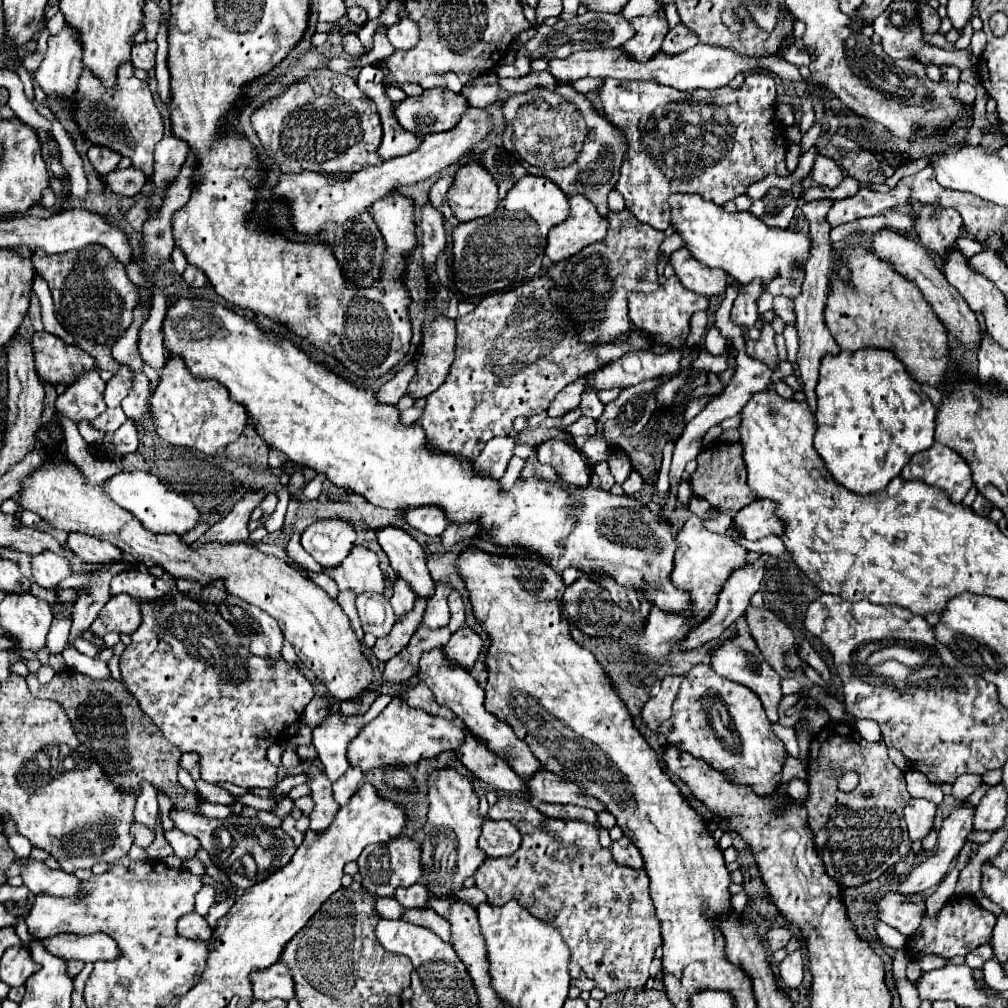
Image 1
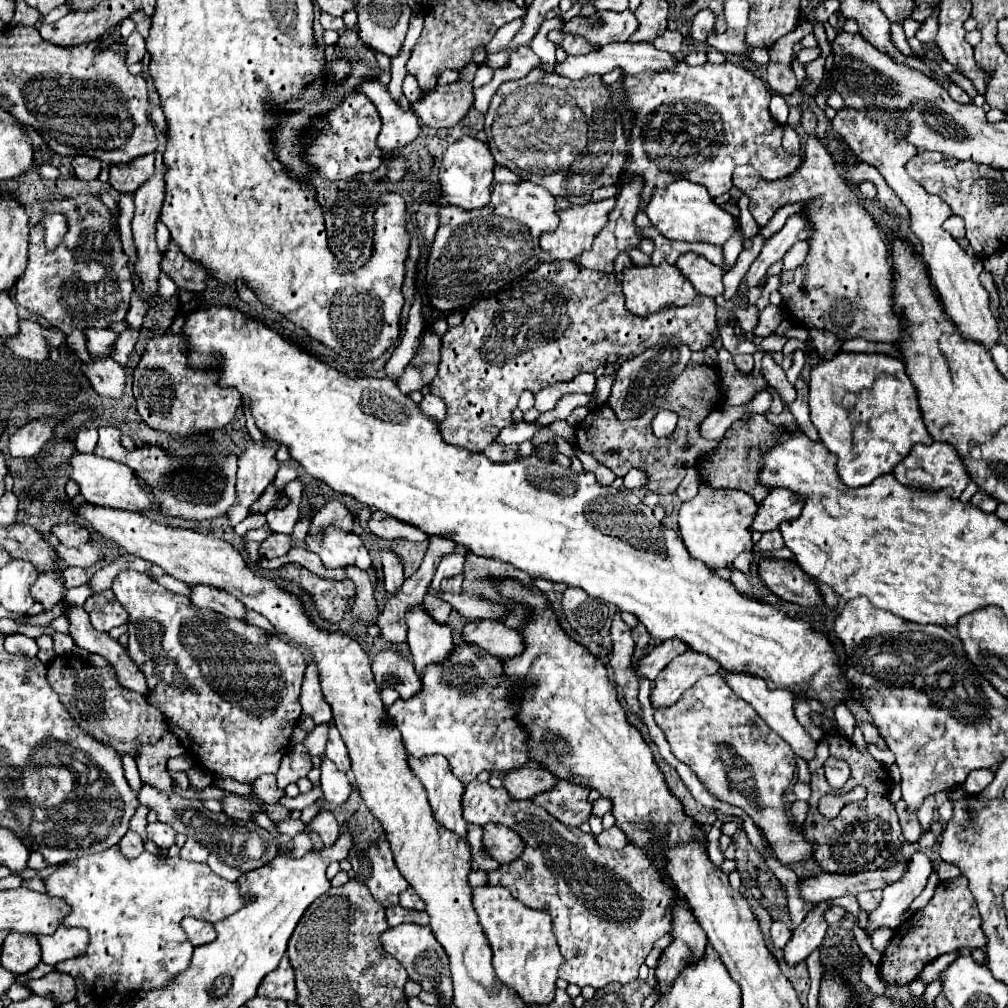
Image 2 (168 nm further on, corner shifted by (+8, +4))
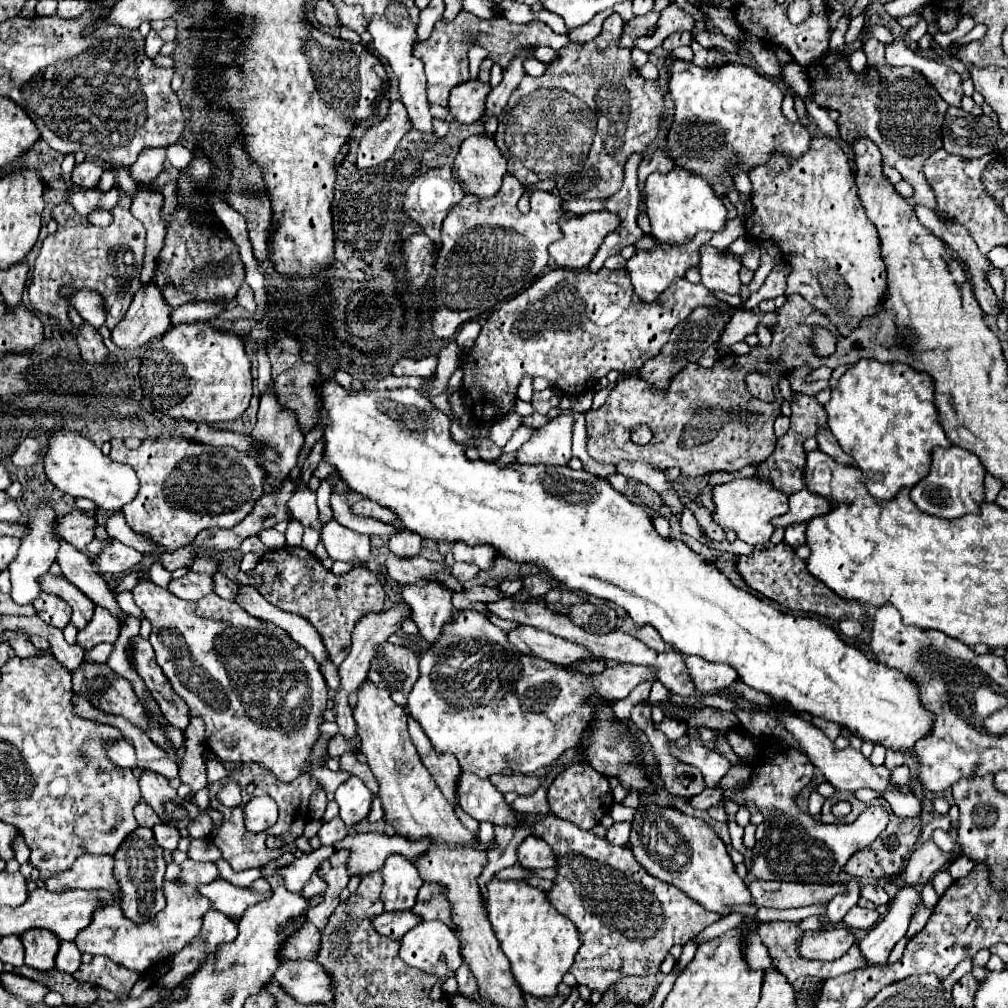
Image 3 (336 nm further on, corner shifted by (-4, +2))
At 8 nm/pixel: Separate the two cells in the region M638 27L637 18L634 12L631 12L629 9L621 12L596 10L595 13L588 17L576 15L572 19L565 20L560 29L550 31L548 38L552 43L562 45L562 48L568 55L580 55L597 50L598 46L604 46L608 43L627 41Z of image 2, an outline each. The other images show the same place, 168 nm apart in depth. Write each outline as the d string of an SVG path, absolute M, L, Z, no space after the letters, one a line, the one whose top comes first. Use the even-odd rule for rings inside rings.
M629 9L621 12L596 10L588 17L576 15L565 20L558 32L583 37L594 46L604 46L629 40L638 27L637 18Z
M551 30L548 38L552 43L562 45L562 48L568 55L580 55L598 49L598 46L591 45L583 37L562 34L558 30Z

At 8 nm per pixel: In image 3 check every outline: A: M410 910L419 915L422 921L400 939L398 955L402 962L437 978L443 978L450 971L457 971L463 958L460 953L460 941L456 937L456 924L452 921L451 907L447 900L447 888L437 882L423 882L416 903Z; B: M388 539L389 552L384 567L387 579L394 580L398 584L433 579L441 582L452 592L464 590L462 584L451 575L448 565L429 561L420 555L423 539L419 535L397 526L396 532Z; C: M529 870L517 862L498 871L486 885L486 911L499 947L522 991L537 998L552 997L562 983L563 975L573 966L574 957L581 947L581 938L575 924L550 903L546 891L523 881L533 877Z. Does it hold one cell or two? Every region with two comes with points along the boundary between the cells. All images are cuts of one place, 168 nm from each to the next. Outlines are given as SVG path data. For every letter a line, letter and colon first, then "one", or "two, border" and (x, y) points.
A: two, border (422, 921), (437, 919), (444, 922), (454, 931)
B: two, border (389, 550), (400, 556), (419, 554)
C: two, border (494, 878), (508, 879), (522, 880)

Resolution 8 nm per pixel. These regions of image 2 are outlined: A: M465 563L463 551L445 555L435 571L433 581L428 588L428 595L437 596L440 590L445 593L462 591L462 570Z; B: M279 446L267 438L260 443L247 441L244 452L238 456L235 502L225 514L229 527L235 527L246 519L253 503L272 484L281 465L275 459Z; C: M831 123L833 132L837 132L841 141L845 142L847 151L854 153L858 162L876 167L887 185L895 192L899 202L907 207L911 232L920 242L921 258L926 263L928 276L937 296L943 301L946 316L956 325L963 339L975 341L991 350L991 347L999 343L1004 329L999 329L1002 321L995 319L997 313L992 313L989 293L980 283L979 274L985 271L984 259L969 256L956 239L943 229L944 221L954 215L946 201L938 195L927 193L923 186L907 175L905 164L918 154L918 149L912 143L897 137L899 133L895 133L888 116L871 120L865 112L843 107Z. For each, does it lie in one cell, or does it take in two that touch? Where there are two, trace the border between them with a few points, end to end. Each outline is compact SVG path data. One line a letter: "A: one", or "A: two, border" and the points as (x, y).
A: two, border (461, 574), (457, 573), (445, 578), (439, 585), (440, 589)
B: one
C: one

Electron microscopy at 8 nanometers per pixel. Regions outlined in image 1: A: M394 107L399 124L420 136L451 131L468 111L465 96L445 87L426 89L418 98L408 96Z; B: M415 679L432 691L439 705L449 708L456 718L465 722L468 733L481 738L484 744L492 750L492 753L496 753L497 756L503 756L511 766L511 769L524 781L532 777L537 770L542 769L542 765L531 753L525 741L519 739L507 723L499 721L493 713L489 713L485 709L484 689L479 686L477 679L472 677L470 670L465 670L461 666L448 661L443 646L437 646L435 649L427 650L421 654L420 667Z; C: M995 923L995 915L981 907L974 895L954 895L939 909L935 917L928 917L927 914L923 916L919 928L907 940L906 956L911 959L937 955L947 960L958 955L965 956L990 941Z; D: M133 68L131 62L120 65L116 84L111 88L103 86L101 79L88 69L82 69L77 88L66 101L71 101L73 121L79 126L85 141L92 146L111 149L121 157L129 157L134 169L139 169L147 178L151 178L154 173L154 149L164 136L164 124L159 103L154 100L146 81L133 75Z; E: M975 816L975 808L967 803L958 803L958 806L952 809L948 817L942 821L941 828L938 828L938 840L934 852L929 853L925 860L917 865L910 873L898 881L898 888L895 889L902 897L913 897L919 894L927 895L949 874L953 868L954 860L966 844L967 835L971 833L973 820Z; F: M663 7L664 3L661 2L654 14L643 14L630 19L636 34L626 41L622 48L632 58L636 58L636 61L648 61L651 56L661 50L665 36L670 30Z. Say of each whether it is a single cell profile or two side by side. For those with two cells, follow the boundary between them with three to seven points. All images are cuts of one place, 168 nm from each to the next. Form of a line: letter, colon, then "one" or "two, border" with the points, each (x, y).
A: one
B: one
C: one
D: one
E: one
F: one

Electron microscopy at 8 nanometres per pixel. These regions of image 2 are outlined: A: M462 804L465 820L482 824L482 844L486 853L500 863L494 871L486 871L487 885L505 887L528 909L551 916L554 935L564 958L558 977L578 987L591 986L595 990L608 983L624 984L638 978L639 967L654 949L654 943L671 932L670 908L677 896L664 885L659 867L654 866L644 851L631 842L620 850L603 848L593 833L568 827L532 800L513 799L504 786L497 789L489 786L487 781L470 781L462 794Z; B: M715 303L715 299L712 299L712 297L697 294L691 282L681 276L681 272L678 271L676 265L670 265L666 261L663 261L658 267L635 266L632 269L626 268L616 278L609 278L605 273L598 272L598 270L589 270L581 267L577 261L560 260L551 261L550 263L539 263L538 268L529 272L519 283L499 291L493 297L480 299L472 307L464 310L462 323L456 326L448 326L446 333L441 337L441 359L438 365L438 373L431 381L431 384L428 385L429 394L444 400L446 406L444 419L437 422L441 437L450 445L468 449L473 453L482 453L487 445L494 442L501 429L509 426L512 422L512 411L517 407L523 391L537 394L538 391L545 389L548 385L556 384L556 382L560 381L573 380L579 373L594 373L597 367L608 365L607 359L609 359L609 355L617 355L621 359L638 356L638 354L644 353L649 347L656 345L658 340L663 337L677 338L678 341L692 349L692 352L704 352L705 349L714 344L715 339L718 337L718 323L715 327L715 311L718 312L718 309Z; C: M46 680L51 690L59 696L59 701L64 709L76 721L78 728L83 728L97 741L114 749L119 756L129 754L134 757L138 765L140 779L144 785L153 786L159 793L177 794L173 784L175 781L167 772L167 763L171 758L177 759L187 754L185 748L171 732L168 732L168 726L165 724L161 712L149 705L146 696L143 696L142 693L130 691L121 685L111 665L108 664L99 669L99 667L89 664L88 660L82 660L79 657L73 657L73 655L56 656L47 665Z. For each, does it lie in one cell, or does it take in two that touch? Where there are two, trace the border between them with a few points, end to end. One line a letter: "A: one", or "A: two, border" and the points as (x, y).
A: two, border (482, 824), (491, 821), (508, 826), (524, 844), (516, 859), (500, 864)
B: two, border (621, 275), (619, 283), (624, 306), (637, 316), (688, 304), (698, 294)
C: two, border (167, 731), (156, 743), (145, 744), (134, 758)

